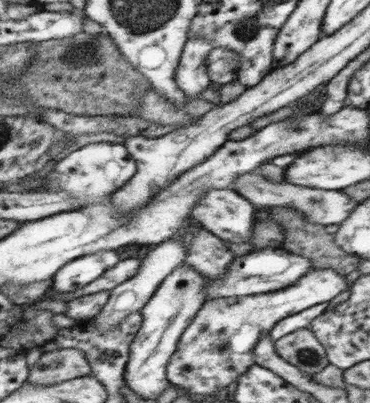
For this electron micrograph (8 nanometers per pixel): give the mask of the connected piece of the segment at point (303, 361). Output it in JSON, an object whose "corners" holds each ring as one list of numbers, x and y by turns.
{"corners":[[304,328,275,341,275,351,300,371,317,374,329,364,326,349,310,328]]}

